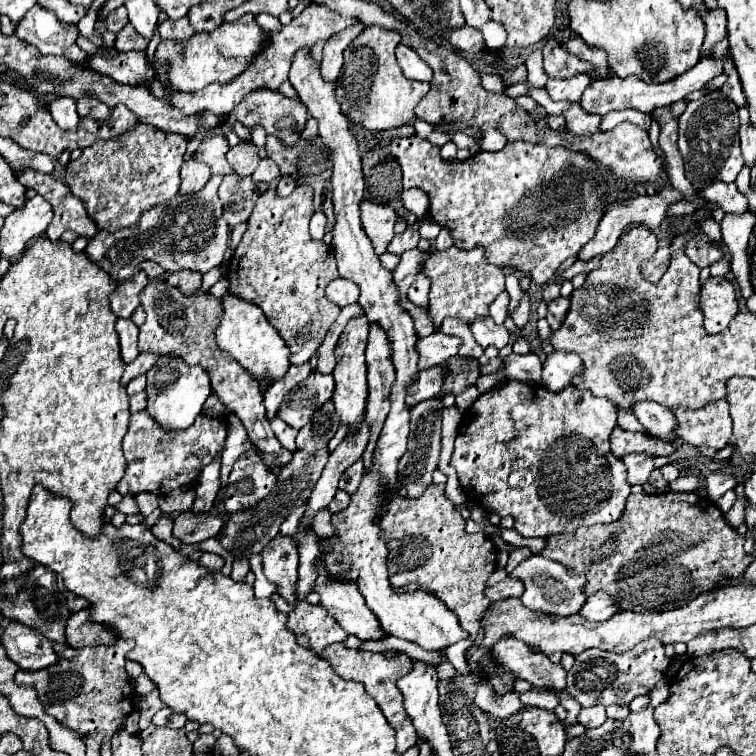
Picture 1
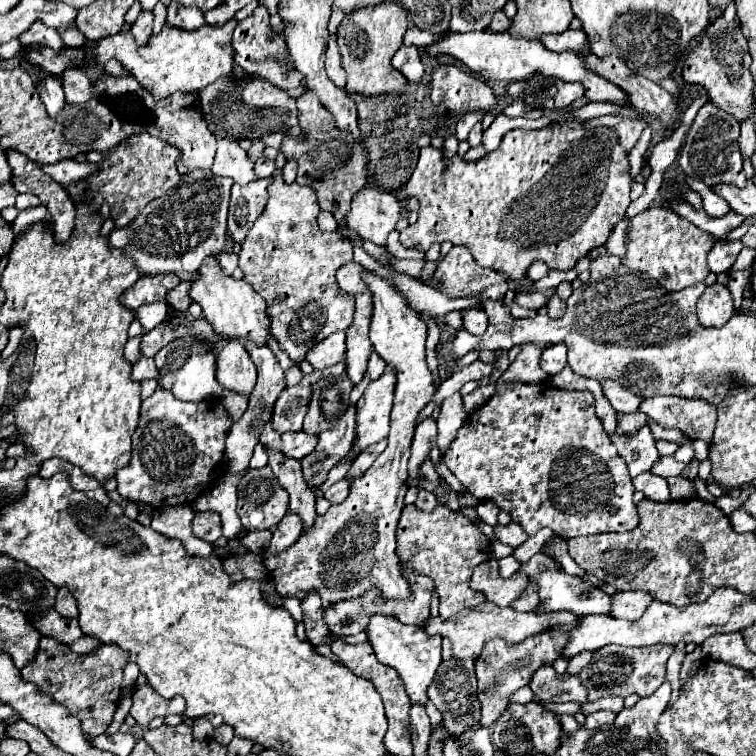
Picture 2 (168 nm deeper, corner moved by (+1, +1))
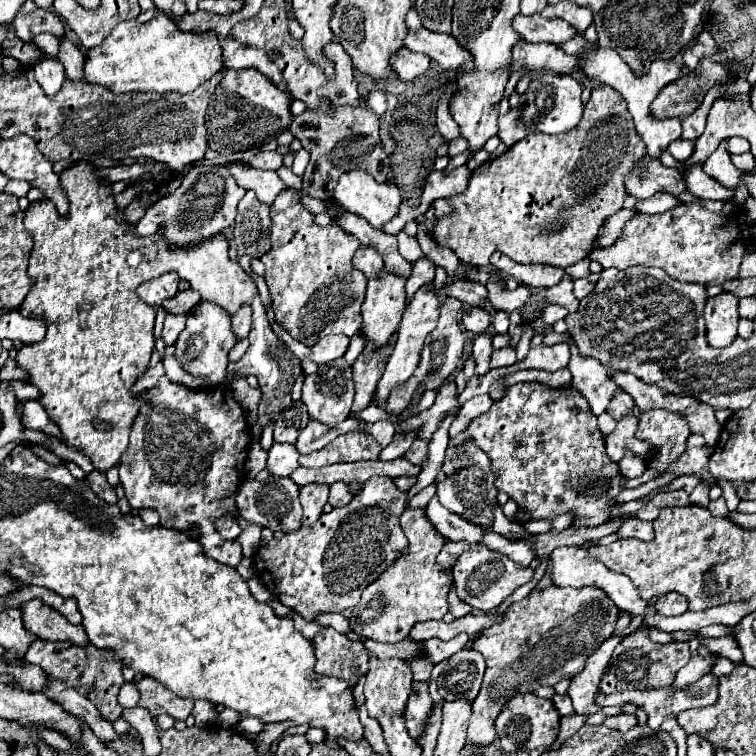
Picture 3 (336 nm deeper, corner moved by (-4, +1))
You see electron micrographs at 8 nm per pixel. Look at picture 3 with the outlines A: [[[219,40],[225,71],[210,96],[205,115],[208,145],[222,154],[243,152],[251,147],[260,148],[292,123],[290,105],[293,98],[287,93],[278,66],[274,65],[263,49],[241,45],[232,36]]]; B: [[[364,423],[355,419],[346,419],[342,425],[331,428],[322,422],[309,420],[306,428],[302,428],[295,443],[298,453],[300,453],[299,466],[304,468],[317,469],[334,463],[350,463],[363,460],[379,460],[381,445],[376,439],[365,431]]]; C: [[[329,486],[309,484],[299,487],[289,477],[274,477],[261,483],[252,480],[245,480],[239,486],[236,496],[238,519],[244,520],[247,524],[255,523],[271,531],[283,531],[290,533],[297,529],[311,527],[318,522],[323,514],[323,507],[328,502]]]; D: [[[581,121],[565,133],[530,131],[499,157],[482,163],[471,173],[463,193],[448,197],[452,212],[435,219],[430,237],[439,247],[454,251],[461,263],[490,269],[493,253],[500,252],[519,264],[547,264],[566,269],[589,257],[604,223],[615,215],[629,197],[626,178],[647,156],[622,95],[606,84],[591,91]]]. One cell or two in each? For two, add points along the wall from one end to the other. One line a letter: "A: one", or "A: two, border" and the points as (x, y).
A: two, border (225, 68), (257, 68), (273, 84), (276, 84), (286, 92)
B: two, border (356, 430), (340, 433), (324, 447), (300, 455)
C: two, border (301, 487), (298, 490), (298, 499), (302, 512), (300, 518), (301, 527)
D: one

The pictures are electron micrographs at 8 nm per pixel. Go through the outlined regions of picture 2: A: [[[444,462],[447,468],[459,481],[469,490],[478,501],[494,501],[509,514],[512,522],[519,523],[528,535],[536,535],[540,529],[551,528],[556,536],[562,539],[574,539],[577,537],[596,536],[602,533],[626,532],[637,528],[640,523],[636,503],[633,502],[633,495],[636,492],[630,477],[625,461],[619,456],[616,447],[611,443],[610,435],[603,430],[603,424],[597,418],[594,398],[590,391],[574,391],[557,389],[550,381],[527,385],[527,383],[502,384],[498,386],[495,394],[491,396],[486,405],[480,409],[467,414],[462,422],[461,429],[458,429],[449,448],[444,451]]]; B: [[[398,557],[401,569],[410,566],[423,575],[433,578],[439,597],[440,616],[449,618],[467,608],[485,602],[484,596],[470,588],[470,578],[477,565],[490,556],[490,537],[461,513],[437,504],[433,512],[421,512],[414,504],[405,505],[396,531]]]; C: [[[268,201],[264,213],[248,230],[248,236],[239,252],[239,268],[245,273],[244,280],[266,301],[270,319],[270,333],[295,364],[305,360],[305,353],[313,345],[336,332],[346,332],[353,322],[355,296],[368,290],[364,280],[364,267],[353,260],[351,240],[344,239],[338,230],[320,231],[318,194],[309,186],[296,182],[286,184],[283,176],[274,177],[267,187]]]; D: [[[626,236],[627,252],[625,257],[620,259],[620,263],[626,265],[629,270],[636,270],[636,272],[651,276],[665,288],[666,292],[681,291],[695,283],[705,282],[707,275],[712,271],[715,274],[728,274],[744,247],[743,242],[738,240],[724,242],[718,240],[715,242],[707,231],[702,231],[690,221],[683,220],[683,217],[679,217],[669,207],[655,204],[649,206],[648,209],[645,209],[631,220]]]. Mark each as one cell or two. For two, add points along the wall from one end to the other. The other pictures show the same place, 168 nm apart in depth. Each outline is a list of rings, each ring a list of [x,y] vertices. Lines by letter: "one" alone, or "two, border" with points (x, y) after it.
A: one
B: one
C: two, border (352, 260), (348, 260), (336, 272), (335, 277), (338, 286), (354, 296)
D: two, border (715, 242), (706, 257), (708, 268), (711, 271)

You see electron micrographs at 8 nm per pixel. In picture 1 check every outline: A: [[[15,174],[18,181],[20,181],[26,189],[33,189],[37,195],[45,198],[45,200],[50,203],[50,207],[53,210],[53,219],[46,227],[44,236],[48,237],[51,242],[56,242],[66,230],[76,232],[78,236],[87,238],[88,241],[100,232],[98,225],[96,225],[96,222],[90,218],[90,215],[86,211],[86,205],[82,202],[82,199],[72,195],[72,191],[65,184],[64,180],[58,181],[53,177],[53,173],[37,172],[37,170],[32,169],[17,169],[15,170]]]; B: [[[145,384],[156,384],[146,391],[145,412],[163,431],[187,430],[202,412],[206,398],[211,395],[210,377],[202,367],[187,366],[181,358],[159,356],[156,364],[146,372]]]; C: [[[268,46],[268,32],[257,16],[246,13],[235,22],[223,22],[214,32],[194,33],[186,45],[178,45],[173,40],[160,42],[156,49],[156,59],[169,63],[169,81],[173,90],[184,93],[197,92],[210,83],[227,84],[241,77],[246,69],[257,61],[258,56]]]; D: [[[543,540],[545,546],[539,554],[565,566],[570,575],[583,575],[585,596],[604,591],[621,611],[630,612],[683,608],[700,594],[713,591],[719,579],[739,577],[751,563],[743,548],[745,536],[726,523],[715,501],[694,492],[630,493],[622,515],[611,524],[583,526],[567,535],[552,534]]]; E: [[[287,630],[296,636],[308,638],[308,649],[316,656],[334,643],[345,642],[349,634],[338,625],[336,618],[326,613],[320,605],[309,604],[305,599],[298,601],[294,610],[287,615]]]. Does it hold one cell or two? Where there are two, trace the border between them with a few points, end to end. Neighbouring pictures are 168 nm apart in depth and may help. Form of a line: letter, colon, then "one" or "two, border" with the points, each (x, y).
A: one
B: one
C: one
D: one
E: one

